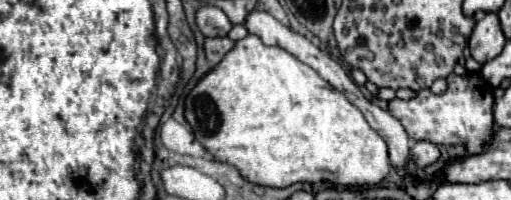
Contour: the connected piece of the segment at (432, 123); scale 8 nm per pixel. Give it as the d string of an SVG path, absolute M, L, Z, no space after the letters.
M451 73L447 77L447 91L443 95L435 95L431 89L421 89L409 100L393 99L387 109L401 121L409 139L425 139L437 145L463 145L469 155L481 155L495 135L493 103L493 89L481 79L479 73Z

